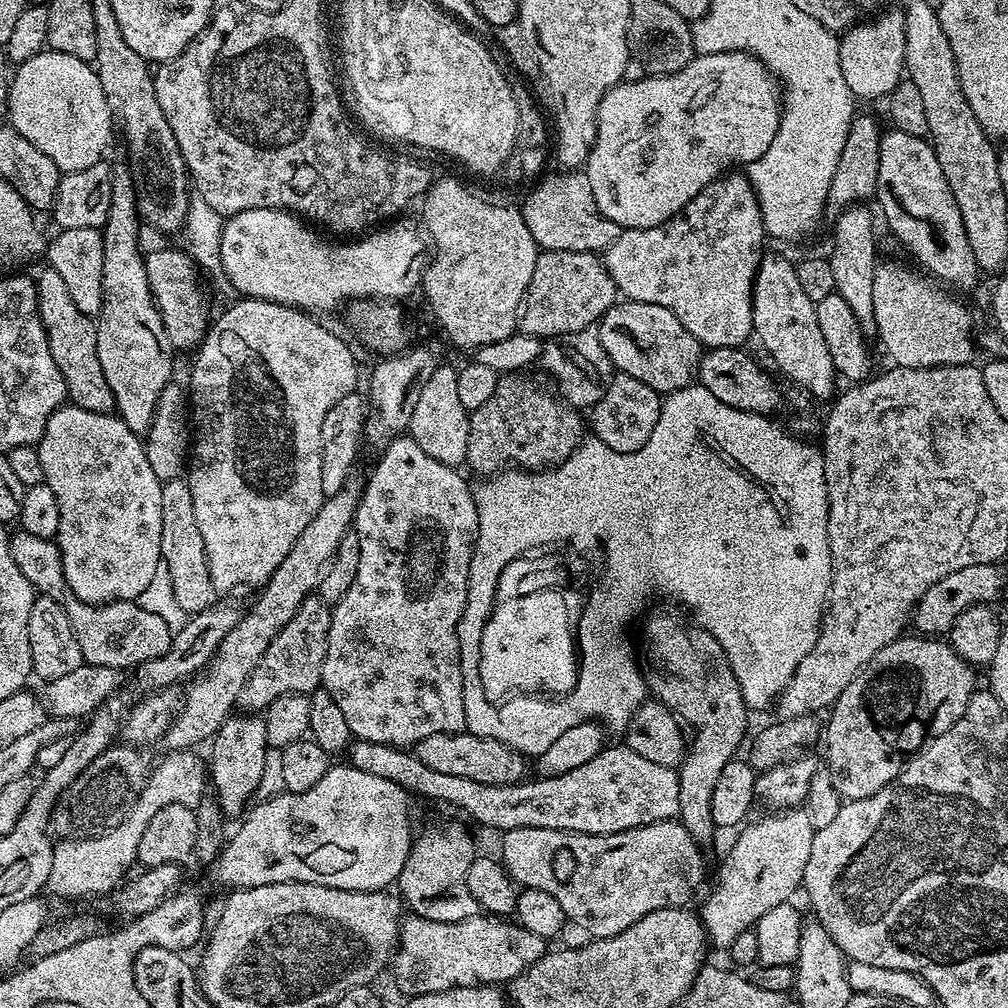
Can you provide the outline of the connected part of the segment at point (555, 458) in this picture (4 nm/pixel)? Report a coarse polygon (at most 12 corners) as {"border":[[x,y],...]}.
{"border":[[528,374],[469,415],[467,467],[547,470],[586,420]]}

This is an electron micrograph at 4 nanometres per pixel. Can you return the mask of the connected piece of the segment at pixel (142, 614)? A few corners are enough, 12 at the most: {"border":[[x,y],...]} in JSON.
{"border":[[11,533],[12,557],[70,618],[84,663],[135,669],[173,633],[136,600],[82,602],[55,539]]}

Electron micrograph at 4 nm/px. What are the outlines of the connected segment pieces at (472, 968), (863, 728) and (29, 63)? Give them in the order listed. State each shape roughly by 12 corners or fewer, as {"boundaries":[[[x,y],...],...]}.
{"boundaries":[[[491,914],[409,915],[390,972],[404,998],[500,986],[545,951]],[[940,638],[878,650],[827,713],[841,801],[962,718],[977,669]],[[19,61],[7,123],[61,173],[105,159],[114,117],[95,67]]]}

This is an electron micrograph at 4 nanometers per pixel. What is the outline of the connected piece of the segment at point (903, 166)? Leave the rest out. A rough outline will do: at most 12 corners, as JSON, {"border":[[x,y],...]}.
{"border":[[889,127],[874,200],[929,277],[974,287],[974,250],[925,137]]}

